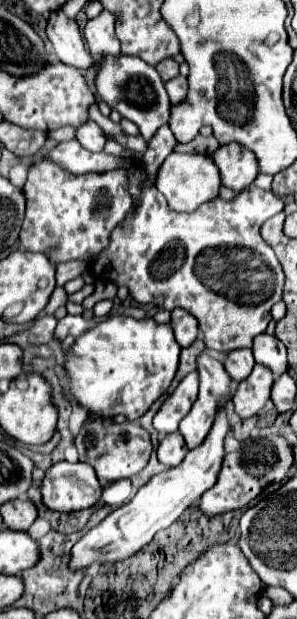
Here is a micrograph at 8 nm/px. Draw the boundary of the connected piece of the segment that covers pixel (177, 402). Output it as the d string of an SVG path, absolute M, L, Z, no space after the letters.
M191 372L179 382L175 392L163 402L163 406L153 418L153 428L159 434L177 432L179 422L187 416L193 402L197 400L197 386L199 386L199 376L197 372Z

